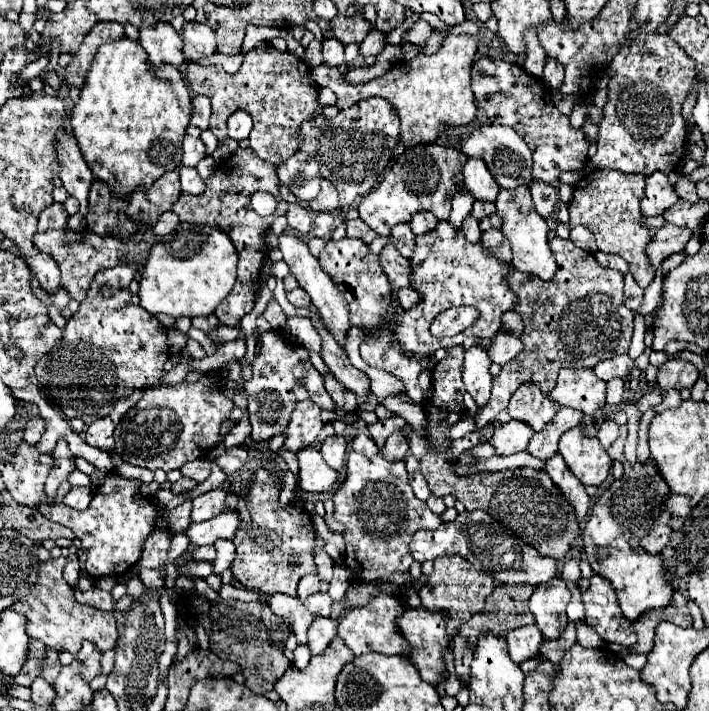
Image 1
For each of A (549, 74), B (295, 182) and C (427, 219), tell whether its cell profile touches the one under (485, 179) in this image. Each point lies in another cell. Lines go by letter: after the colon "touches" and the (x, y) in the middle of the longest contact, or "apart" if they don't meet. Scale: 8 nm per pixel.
A: apart
B: apart
C: apart

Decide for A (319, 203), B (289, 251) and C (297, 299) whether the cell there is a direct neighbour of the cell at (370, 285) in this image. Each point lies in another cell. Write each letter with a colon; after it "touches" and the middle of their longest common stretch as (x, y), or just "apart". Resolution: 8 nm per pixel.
A: apart
B: touches (338, 288)
C: apart

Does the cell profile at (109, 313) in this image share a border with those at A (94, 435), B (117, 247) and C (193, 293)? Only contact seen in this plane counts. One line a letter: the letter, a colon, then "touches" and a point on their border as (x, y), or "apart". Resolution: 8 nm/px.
A: touches (97, 420)
B: touches (103, 271)
C: touches (146, 310)

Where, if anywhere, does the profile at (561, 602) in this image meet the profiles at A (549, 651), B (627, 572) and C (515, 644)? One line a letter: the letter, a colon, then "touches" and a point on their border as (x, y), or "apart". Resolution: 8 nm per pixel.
A: touches (561, 634)
B: apart
C: touches (539, 629)

